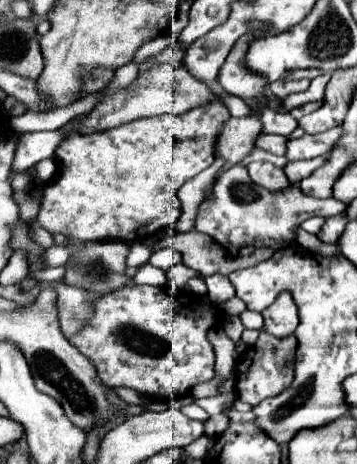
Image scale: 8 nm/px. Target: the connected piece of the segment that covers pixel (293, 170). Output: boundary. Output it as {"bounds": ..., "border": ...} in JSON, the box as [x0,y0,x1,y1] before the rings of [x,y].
{"bounds":[286,154,326,184],"border":[[[326,154],[324,156],[320,156],[320,158],[312,158],[312,160],[304,160],[304,162],[288,162],[286,164],[286,176],[290,178],[290,182],[292,184],[296,184],[296,182],[300,182],[302,178],[306,178],[306,176],[310,176],[316,168],[320,168],[324,162],[326,162]]]}

